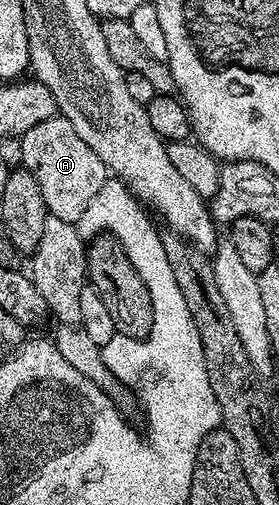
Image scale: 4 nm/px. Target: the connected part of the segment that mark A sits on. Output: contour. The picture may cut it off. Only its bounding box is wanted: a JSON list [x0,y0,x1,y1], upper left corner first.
[18,115,108,222]

